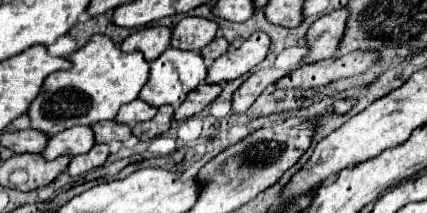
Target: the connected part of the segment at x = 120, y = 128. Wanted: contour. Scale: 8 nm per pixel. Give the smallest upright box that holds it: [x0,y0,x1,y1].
[93,121,133,143]

